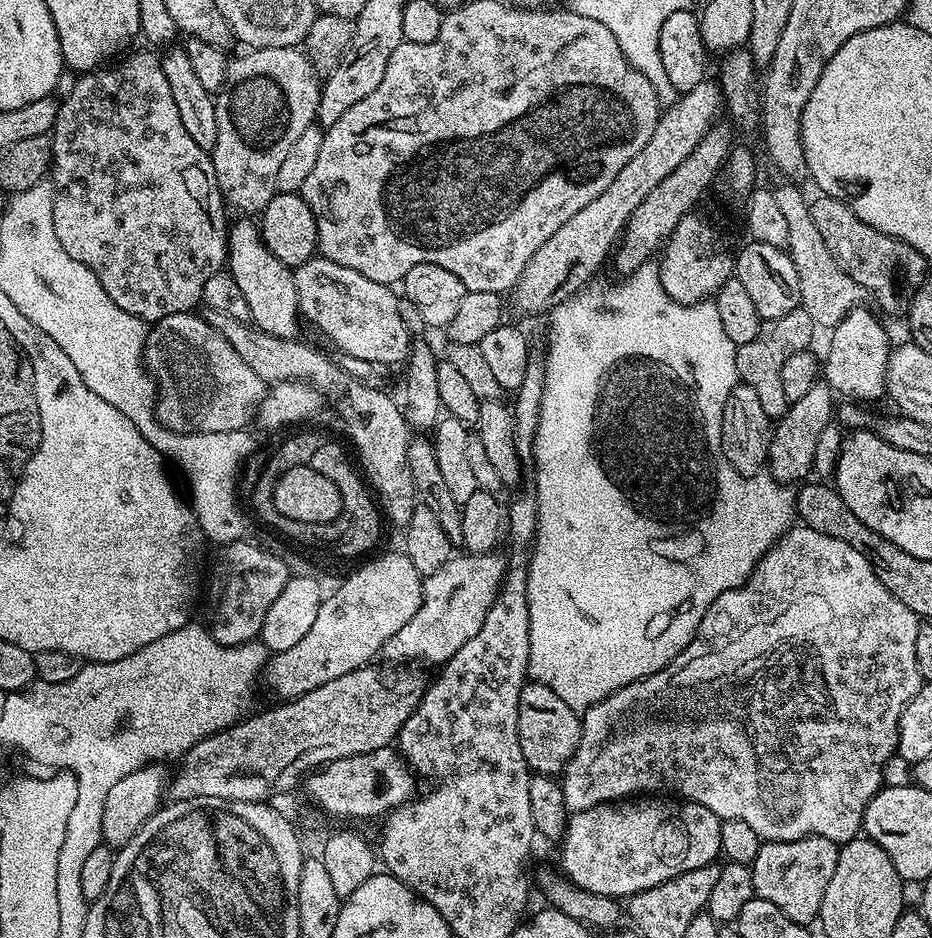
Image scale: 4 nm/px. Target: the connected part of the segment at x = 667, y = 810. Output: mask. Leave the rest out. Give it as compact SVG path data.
M656 794L647 798L625 798L607 804L595 804L590 810L571 813L567 817L567 828L558 844L559 871L582 890L613 898L627 898L650 886L673 880L678 874L713 863L721 855L720 817L693 800L660 799L664 798Z

